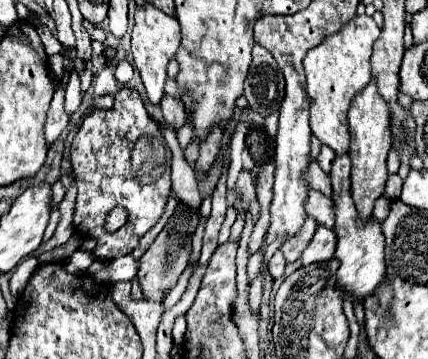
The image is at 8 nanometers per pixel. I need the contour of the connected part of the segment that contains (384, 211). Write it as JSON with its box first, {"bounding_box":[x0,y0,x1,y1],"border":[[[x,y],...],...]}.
{"bounding_box":[373,196,391,224],"border":[[[381,196],[377,202],[375,202],[375,210],[373,210],[373,218],[375,222],[383,224],[385,216],[389,216],[389,206],[391,206],[391,200],[387,196]]]}

